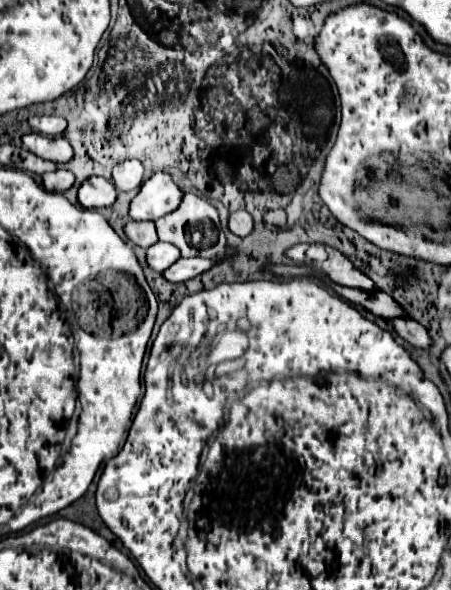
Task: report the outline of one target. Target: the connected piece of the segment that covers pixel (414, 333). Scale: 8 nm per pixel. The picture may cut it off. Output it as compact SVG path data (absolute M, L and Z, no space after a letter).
M393 317L393 319L387 319L387 321L395 329L395 333L399 337L403 337L407 343L411 343L413 347L427 349L431 345L431 337L429 337L427 329L423 325L419 325L417 321L407 319L407 317Z

